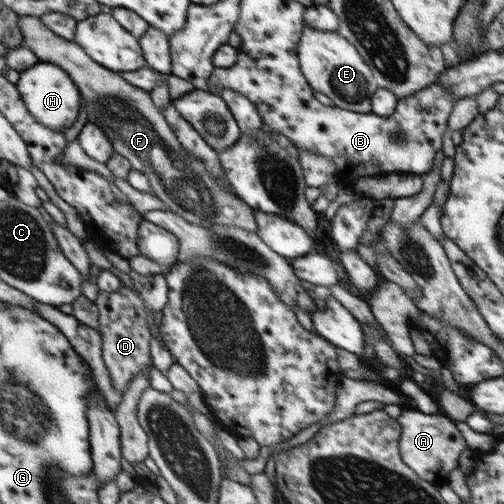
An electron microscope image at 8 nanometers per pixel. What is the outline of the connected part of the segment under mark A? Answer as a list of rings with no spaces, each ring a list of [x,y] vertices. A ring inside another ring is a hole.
[[[416,408],[404,409],[397,421],[401,426],[399,451],[404,464],[407,464],[422,480],[430,484],[437,487],[449,484],[450,472],[459,466],[460,455],[468,448],[456,423],[443,413],[428,414]]]

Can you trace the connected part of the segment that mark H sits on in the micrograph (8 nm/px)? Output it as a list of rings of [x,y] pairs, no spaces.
[[[39,61],[20,73],[16,86],[21,92],[26,109],[42,125],[60,132],[70,129],[78,120],[81,112],[81,92],[74,85],[70,74],[60,65]]]

